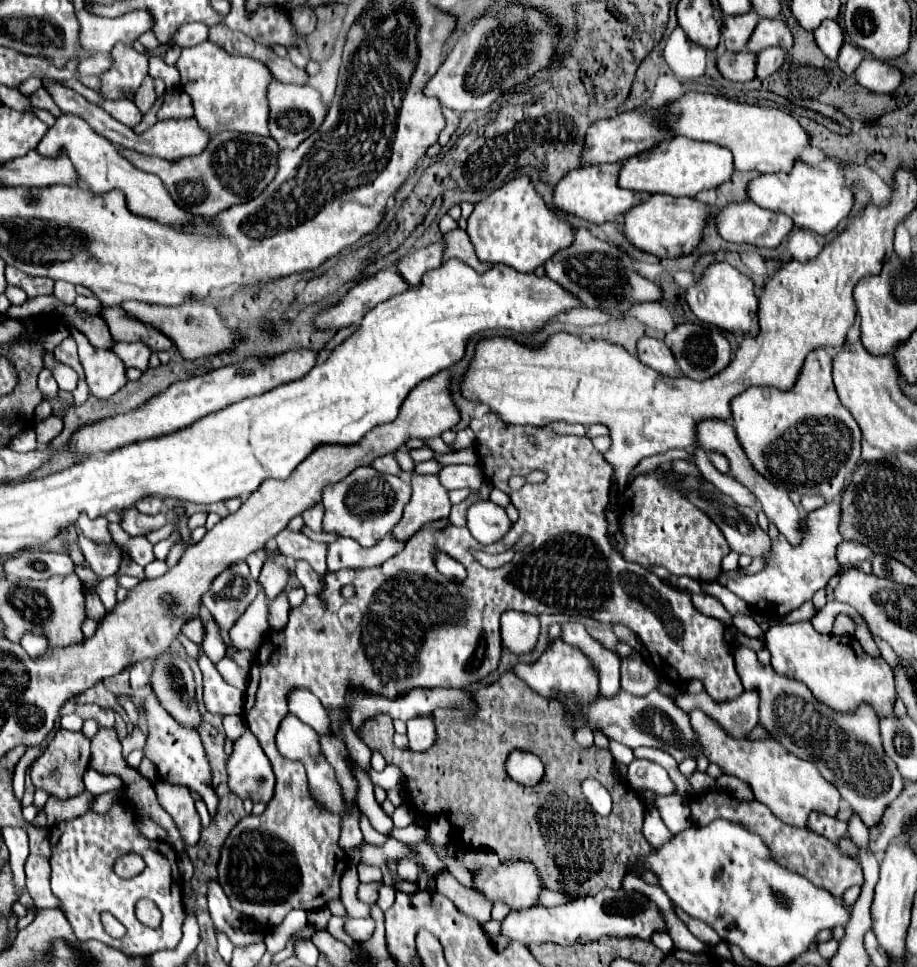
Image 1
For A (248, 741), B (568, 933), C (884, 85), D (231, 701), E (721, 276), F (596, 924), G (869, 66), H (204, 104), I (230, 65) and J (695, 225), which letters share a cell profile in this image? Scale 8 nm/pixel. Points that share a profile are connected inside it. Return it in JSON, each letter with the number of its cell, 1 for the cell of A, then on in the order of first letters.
{"A":1,"B":2,"C":3,"D":4,"E":5,"F":2,"G":3,"H":6,"I":6,"J":7}

